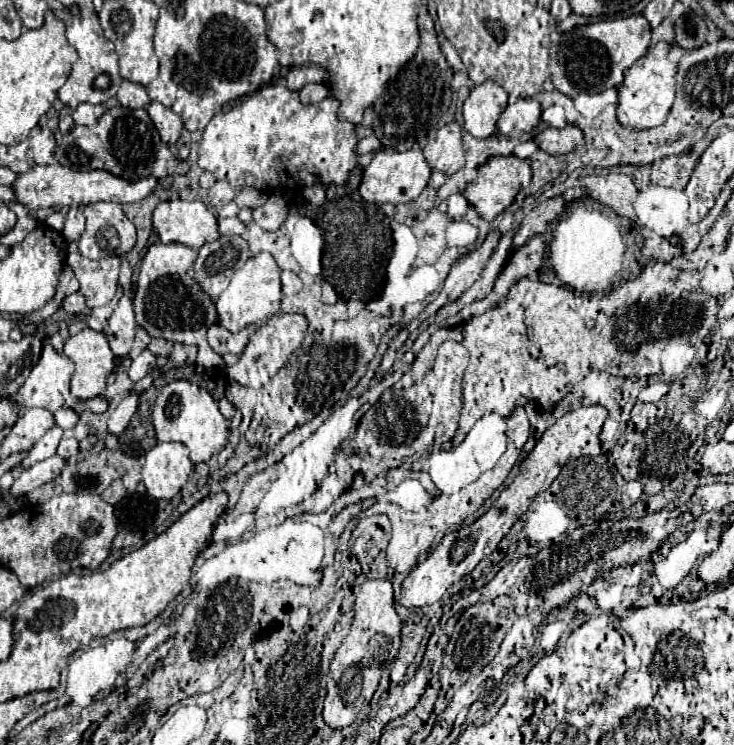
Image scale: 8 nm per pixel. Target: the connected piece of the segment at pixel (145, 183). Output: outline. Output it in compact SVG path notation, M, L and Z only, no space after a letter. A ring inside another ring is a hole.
M33 165L27 173L17 175L13 181L13 191L17 203L29 207L29 209L39 209L39 207L71 207L71 205L89 205L97 201L113 201L113 203L135 203L145 199L153 189L157 181L153 177L141 179L137 183L129 183L121 177L115 177L107 171L73 171L63 165Z

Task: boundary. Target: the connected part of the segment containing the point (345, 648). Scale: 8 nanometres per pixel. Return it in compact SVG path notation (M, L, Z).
M365 579L355 595L355 617L349 635L343 639L341 647L331 661L331 677L337 687L329 687L323 707L323 721L331 729L341 729L357 719L357 713L365 701L371 701L383 669L391 665L397 657L401 645L401 619L393 607L393 587L391 581Z

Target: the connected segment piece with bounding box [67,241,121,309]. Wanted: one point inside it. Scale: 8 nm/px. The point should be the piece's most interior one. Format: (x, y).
(97, 280)

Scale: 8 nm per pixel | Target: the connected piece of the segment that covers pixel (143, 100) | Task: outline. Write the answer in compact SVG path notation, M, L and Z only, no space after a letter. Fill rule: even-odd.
M121 81L119 85L119 91L117 91L117 99L123 107L127 109L141 109L141 107L147 107L149 105L149 95L145 91L143 85L137 85L133 81Z

